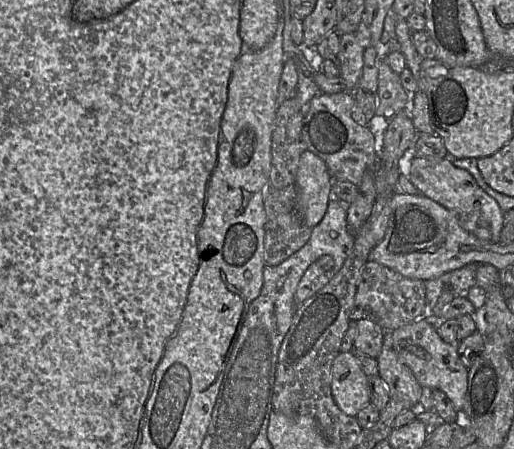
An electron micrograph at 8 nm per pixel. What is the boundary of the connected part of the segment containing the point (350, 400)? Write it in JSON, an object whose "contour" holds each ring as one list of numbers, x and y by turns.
{"contour":[[340,352,334,359,331,392,337,406,352,417,370,403,369,378,353,352]]}

